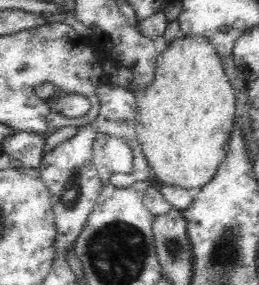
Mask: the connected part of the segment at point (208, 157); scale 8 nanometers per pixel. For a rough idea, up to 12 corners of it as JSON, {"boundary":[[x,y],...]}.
{"boundary":[[205,37],[173,40],[136,98],[154,181],[204,187],[227,157],[234,90]]}

